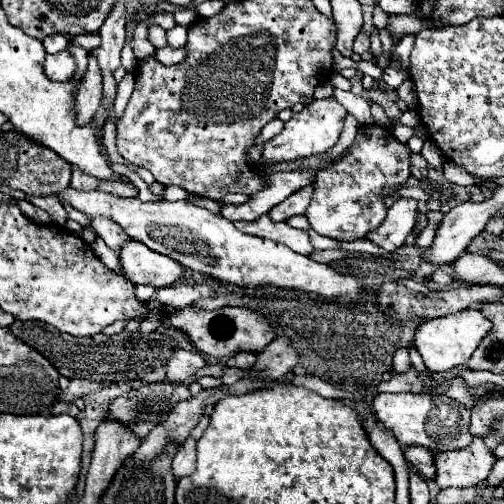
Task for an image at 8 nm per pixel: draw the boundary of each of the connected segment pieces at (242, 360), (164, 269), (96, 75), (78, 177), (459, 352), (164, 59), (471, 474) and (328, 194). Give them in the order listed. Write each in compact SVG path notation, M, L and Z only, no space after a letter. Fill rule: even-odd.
M238 352L226 360L226 366L236 366L242 370L252 368L254 364L256 364L256 354L252 354L252 352Z
M134 240L122 244L118 258L124 278L132 284L150 284L162 288L178 282L184 272L184 268L178 266L172 258L160 256L158 252L152 252L150 248L136 244Z
M90 58L88 70L86 70L80 90L76 94L76 126L86 126L94 118L94 114L100 106L100 98L102 98L100 68L96 64L96 58Z
M76 167L73 168L72 182L70 182L72 188L76 188L76 190L96 190L98 184L100 184L98 178L94 178L90 174L84 174L82 170L78 170Z
M466 308L444 318L422 322L416 328L416 350L420 352L430 372L448 372L460 364L466 364L472 352L478 348L478 344L490 330L492 330L492 322L480 310Z
M160 48L156 50L156 58L164 64L164 66L172 66L172 64L180 64L186 56L186 48Z
M474 438L462 452L440 452L434 460L440 488L472 488L486 480L496 464L496 456L480 438Z
M360 126L354 144L348 154L334 166L320 170L314 182L314 196L306 210L310 226L334 240L358 240L372 228L378 228L386 218L384 198L380 196L384 186L402 186L410 176L410 148L398 142L392 130L372 126Z

